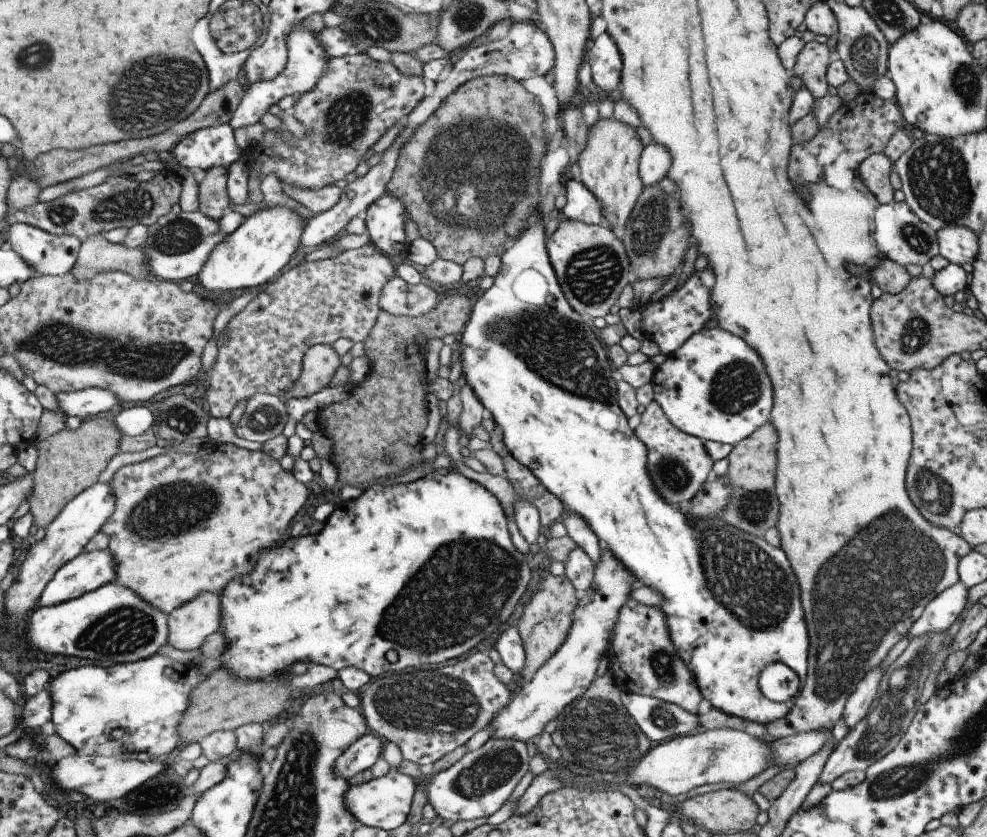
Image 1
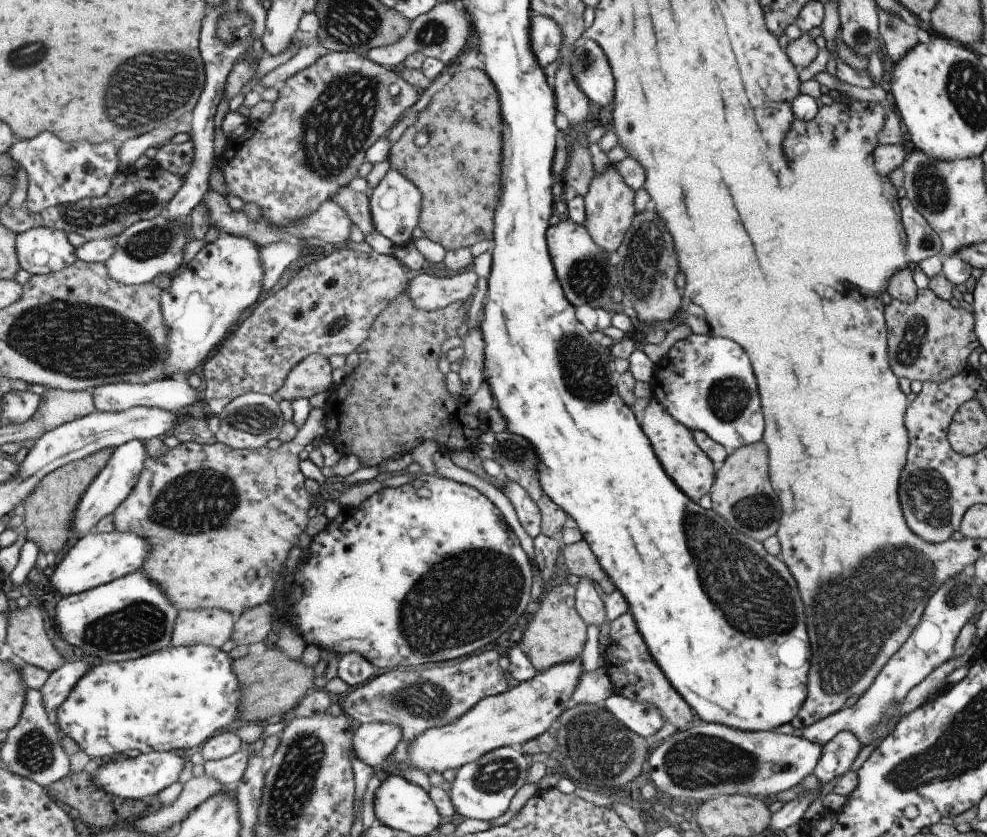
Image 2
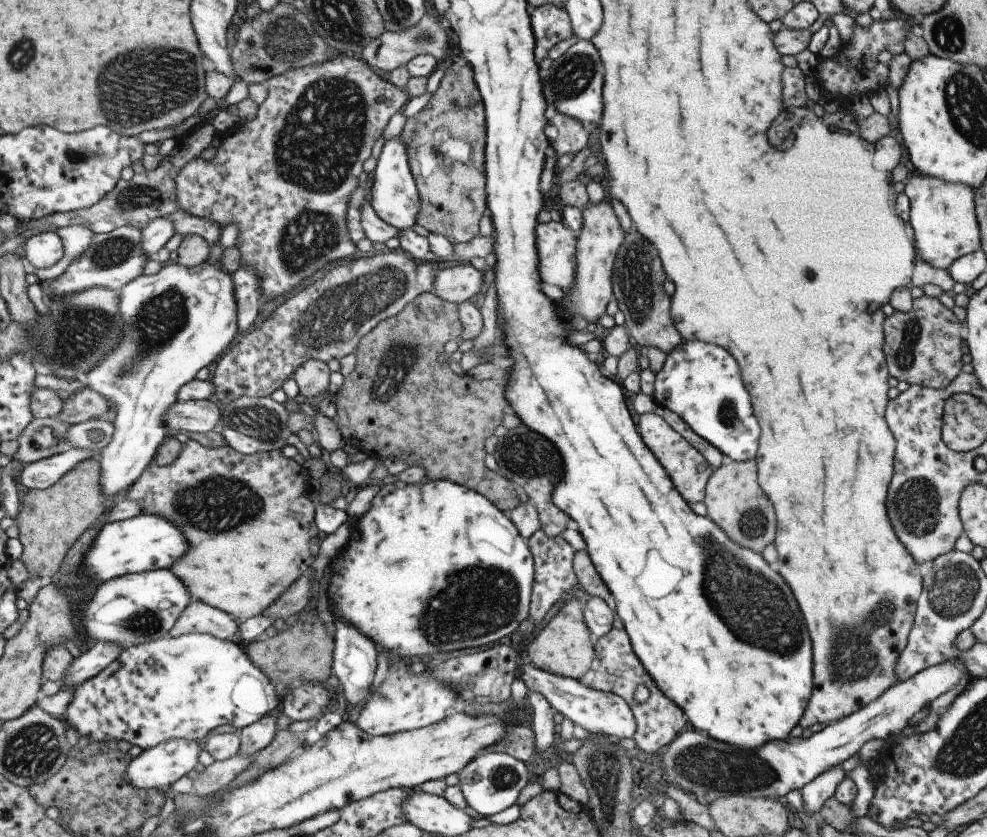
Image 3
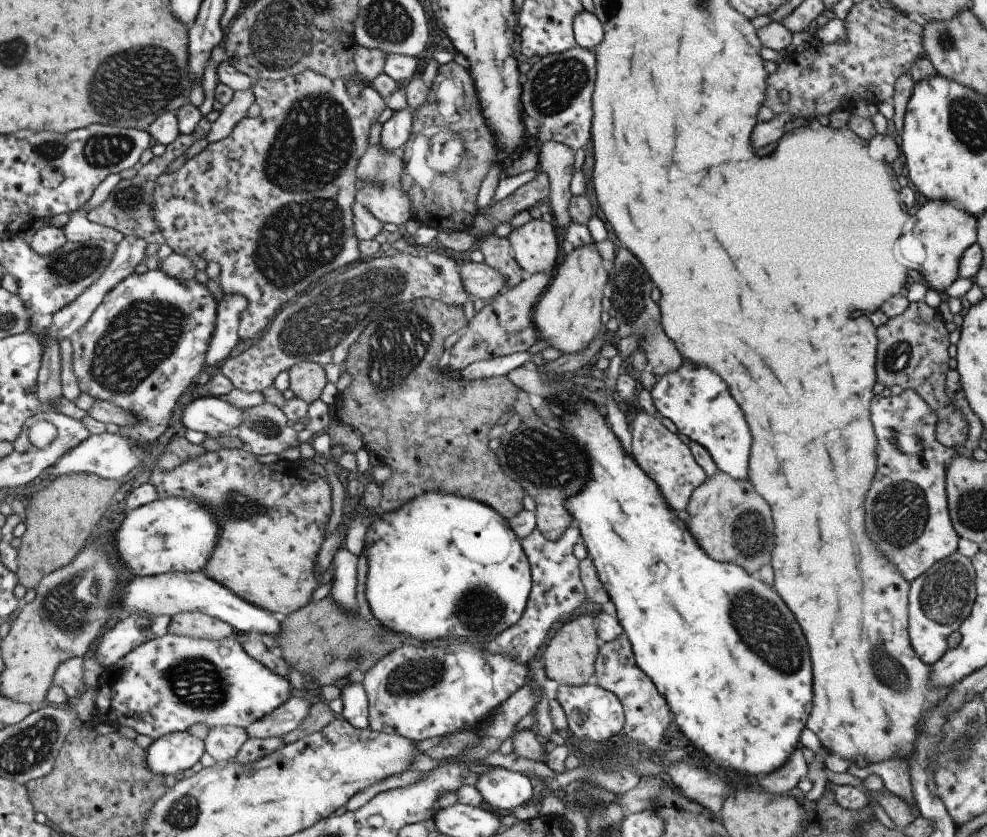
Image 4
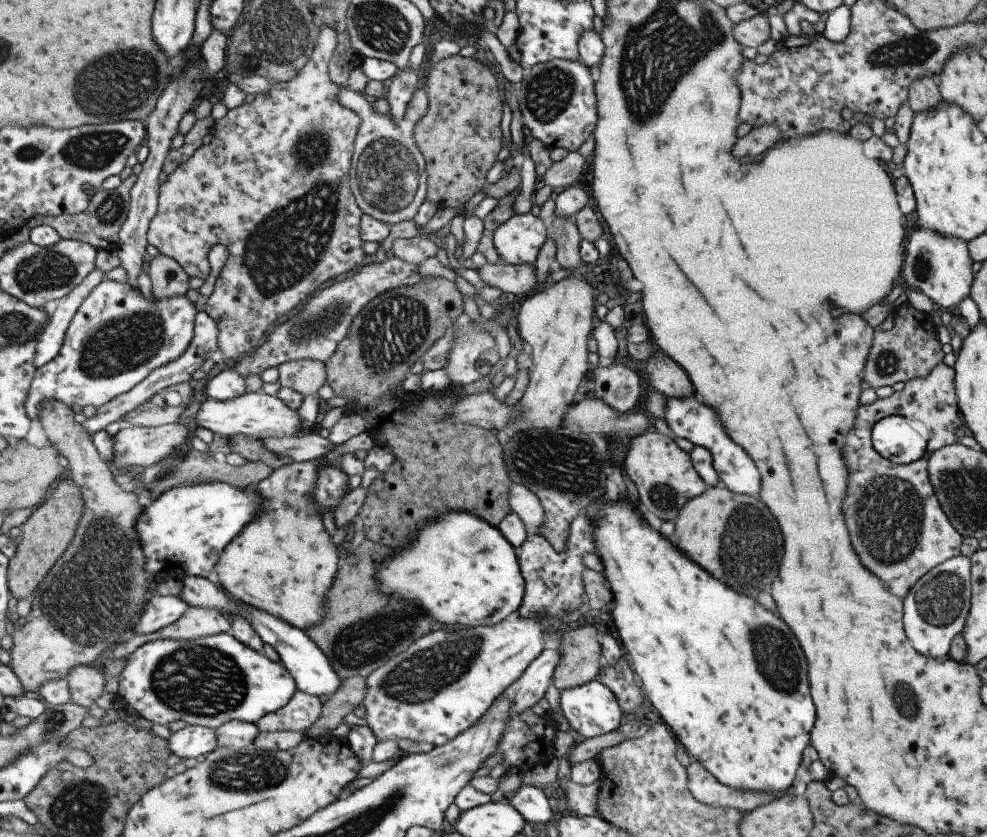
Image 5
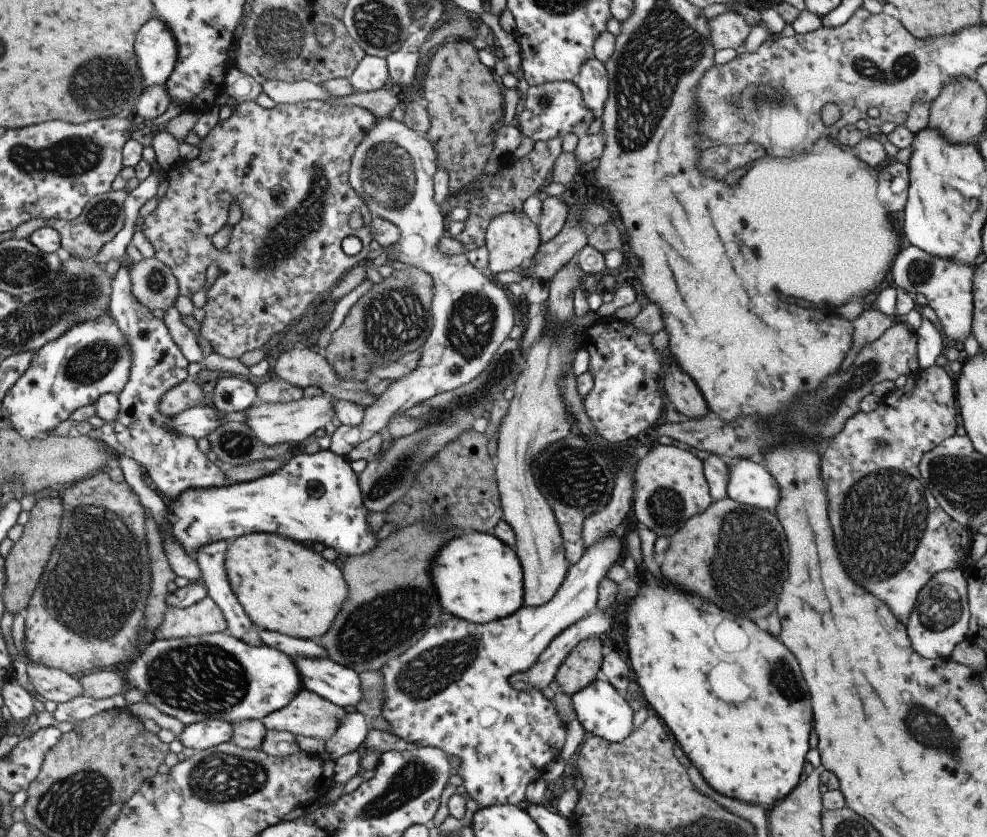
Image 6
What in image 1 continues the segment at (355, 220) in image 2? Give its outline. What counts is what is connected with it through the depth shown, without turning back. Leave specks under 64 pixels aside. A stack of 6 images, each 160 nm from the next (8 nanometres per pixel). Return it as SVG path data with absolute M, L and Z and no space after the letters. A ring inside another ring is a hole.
M283 185L282 191L285 196L303 205L313 216L329 210L337 202L341 194L338 188L331 185L318 189L304 189Z

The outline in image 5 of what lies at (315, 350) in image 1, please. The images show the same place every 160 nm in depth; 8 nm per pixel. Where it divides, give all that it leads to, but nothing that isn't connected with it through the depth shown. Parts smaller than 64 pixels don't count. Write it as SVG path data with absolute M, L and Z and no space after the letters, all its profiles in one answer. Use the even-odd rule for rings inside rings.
M295 359L279 365L277 382L298 392L303 398L316 394L326 382L326 368L322 362L313 359Z

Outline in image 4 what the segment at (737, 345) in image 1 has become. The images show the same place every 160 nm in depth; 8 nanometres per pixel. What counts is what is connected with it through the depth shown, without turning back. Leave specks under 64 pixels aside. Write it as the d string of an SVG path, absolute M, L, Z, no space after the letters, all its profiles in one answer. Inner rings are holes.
M682 362L677 370L656 378L650 398L656 412L673 424L671 429L675 433L686 436L689 441L695 441L707 450L717 471L733 480L747 476L751 436L739 406L727 392L725 382L713 370Z

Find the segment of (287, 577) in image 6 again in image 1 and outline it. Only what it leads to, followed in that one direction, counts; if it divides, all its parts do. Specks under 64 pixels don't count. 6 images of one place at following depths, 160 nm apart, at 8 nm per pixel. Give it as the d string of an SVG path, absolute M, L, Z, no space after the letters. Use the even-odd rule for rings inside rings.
M215 442L205 443L196 454L170 451L141 462L121 466L112 475L110 491L114 498L114 509L105 524L98 530L108 538L107 549L112 554L115 563L115 572L112 574L110 582L128 588L133 594L159 609L164 615L169 614L185 601L190 601L200 592L207 591L219 596L223 587L233 577L251 570L251 566L255 564L255 554L259 552L259 548L271 548L282 543L289 536L287 530L289 522L293 520L297 510L305 504L308 495L308 488L303 485L302 481L298 481L291 471L282 470L278 461L269 458L265 453L243 449L231 443Z

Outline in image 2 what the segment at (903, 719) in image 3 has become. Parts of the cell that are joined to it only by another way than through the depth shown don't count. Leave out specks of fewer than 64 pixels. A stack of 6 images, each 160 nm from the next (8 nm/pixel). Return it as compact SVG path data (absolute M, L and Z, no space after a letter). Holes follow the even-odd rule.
M701 722L669 735L647 758L647 772L654 788L671 801L688 799L696 804L719 795L751 795L772 800L774 794L797 784L812 772L821 754L819 745L804 738L775 732L739 732L717 723Z

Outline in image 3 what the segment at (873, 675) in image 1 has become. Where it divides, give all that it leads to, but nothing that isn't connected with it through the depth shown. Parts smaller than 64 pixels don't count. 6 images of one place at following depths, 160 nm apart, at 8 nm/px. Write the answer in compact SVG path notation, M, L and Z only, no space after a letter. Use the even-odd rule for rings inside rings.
M840 764L832 766L830 769L821 772L821 774L802 786L799 789L801 795L802 806L807 812L817 816L818 808L829 797L834 796L836 786L844 779L847 773L843 771Z

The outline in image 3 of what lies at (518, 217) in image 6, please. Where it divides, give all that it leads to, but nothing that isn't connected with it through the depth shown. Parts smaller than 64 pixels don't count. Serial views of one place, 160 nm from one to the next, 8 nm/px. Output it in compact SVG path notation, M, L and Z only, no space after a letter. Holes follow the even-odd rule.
M563 222L536 224L535 244L541 282L569 291L575 282L577 237Z

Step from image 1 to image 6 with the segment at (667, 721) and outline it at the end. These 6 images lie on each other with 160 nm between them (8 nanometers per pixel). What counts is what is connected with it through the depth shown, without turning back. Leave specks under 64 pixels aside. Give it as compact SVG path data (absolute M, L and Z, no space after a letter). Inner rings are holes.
M602 677L596 678L591 684L574 692L570 699L575 720L581 724L585 731L591 732L596 737L601 737L610 743L618 743L633 730L631 725L633 712L627 701Z

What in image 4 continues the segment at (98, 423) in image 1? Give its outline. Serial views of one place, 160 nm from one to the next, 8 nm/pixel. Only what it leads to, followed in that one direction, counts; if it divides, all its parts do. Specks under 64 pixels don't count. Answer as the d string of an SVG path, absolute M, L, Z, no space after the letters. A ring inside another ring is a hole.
M72 473L45 481L46 489L39 489L26 508L27 532L18 550L18 580L26 589L37 588L47 574L66 566L81 550L85 538L95 528L105 512L109 500L116 499L121 479L101 479L93 474Z

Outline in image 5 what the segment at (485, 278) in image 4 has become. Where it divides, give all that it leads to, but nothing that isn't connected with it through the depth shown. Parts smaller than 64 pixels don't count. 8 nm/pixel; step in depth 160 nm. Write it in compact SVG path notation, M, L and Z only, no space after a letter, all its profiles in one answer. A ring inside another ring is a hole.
M484 263L474 269L485 286L501 290L503 297L525 295L536 285L532 264Z

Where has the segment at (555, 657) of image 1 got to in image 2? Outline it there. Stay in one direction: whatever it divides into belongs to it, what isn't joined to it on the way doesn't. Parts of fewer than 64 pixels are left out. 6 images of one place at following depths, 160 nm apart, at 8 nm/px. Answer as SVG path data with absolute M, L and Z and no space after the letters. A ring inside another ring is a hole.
M580 658L549 666L549 668L535 673L529 680L508 688L505 692L482 698L451 724L423 731L407 747L403 745L402 749L393 750L394 759L390 763L398 769L396 764L405 761L410 765L415 765L423 772L433 770L442 773L446 768L458 769L462 764L477 760L482 754L499 747L511 745L520 748L522 744L544 733L551 724L556 723L560 714L567 709L566 704L570 701L582 672L583 666Z

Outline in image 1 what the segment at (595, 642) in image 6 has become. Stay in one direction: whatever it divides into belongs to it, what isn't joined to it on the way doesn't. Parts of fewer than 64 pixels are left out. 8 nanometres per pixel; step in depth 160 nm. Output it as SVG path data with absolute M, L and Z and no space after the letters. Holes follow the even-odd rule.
M549 573L539 581L538 588L531 594L516 624L524 650L524 663L519 672L523 683L528 683L534 677L535 671L543 666L563 642L570 627L577 596L574 586L565 575L553 576Z

